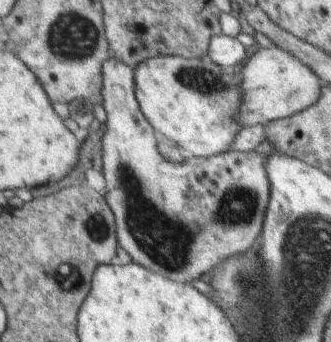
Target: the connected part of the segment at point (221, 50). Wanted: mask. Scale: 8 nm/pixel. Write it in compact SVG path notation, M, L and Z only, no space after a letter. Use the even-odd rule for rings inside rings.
M222 33L211 39L211 49L207 55L222 68L237 70L236 65L247 60L247 48L238 37L229 37Z

